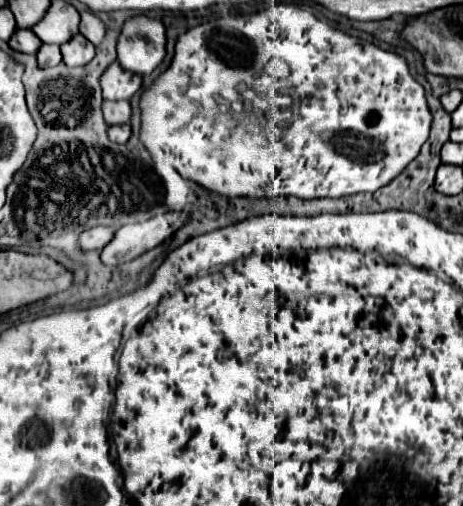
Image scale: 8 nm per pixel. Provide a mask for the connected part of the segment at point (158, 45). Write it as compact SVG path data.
M132 16L122 24L118 36L118 62L122 68L144 76L162 62L166 54L164 46L166 34L160 20L148 16Z

